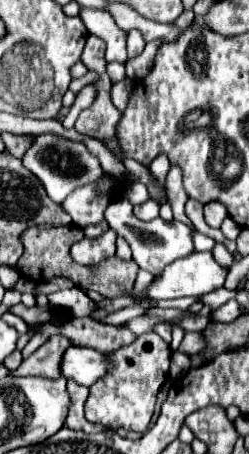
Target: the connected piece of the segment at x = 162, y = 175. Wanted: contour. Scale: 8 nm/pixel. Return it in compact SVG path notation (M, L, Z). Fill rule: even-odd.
M160 153L158 157L154 157L154 161L150 163L150 171L156 175L156 179L164 185L164 179L166 179L166 173L170 169L170 161L166 159L166 153Z

